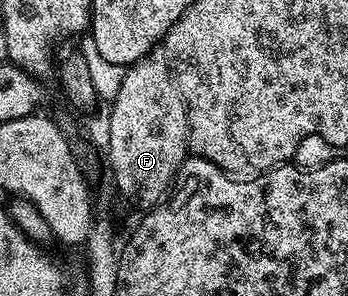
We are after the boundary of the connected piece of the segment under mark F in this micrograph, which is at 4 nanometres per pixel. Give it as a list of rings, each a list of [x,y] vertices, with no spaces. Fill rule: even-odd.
[[[144,58],[125,68],[123,84],[112,100],[111,107],[114,108],[108,111],[108,154],[114,169],[114,183],[128,202],[145,209],[153,209],[167,198],[175,182],[174,174],[179,174],[182,164],[188,158],[190,145],[186,103],[178,92],[178,86],[174,84],[167,60],[154,58]]]

